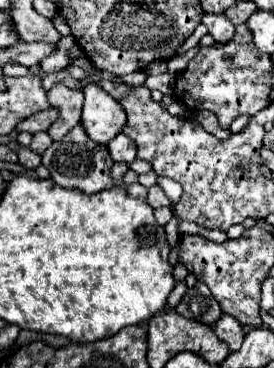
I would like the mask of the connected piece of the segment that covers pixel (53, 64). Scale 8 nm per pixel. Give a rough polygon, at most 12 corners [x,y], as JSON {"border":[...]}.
{"border":[[62,37],[62,45],[40,61],[44,73],[56,73],[68,67],[66,49],[74,37]]}

